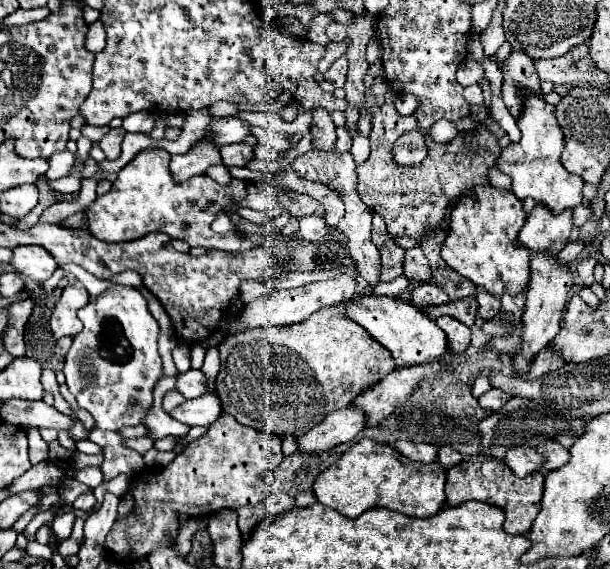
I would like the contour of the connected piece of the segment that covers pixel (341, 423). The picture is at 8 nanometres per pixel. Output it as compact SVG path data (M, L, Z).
M353 406L331 412L329 416L325 416L321 424L317 424L317 428L311 428L305 436L301 436L301 440L297 438L297 450L299 452L331 450L337 444L353 440L365 428L365 422L367 416Z

